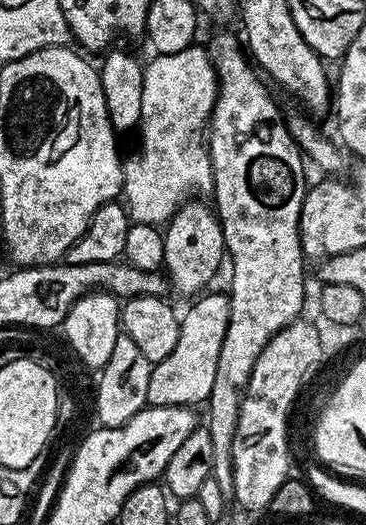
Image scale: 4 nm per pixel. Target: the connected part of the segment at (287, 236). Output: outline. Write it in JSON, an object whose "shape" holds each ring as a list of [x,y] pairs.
{"shape":[[[218,34],[208,45],[210,62],[214,65],[214,77],[218,80],[218,97],[214,100],[214,111],[210,113],[208,123],[208,149],[214,177],[212,206],[222,226],[228,262],[229,265],[230,262],[234,265],[234,271],[230,274],[230,290],[228,289],[230,319],[224,344],[220,344],[216,380],[212,383],[208,399],[210,419],[207,422],[205,419],[204,426],[212,436],[212,476],[216,484],[220,484],[220,492],[228,496],[234,493],[232,440],[252,368],[256,368],[256,360],[260,352],[264,352],[272,336],[276,336],[285,326],[295,321],[301,315],[298,313],[306,302],[306,270],[302,267],[302,234],[298,229],[308,189],[306,170],[302,167],[304,155],[288,132],[283,111],[278,111],[269,88],[258,79],[259,71],[244,49],[243,39],[235,34]]]}

